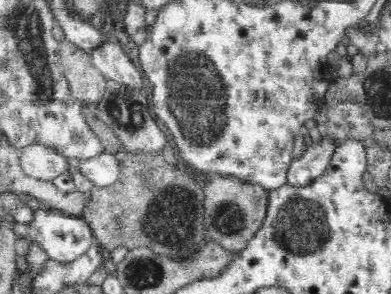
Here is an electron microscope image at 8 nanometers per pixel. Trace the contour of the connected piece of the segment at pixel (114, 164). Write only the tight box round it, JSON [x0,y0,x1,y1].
[80,150,120,187]

